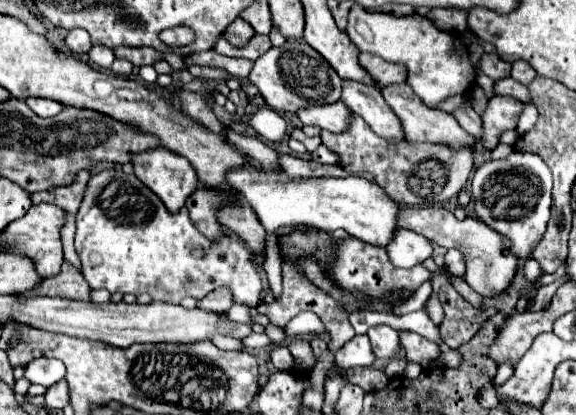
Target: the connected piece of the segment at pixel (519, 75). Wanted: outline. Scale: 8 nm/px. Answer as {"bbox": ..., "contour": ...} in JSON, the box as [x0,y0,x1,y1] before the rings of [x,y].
{"bbox":[511,61,535,85],"contour":[[[515,61],[513,63],[513,71],[511,71],[511,77],[515,79],[515,81],[519,81],[519,83],[523,83],[523,85],[529,85],[533,79],[535,79],[535,69],[529,65],[529,63],[525,63],[525,61]]]}

